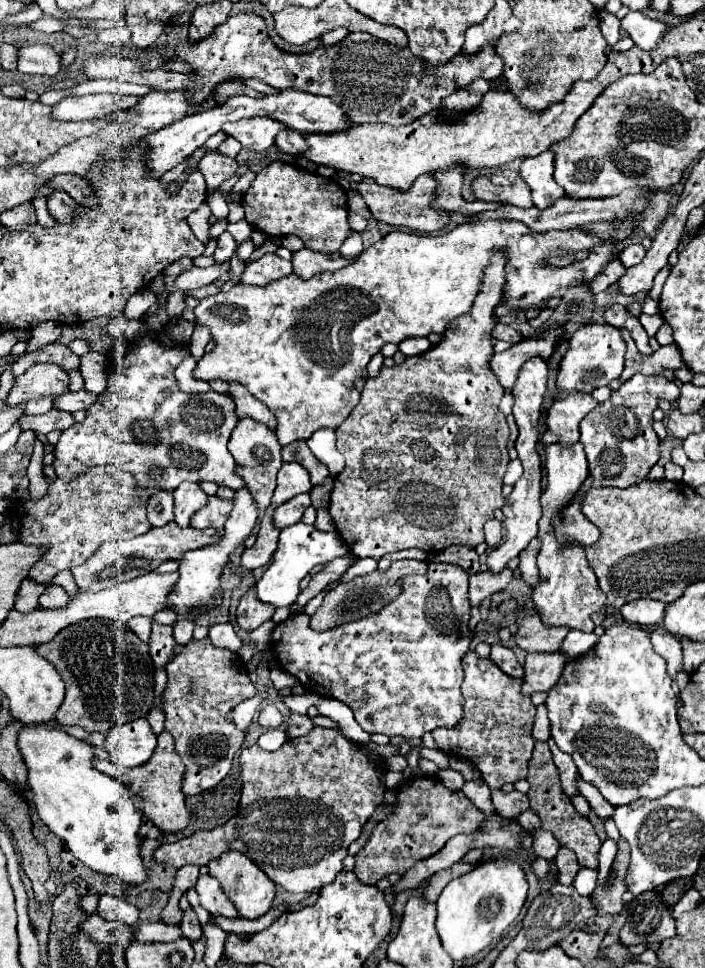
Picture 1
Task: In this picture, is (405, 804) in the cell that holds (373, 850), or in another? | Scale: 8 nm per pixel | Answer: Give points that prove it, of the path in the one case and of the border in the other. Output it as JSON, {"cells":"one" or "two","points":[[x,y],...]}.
{"cells":"one","points":[[398,834]]}

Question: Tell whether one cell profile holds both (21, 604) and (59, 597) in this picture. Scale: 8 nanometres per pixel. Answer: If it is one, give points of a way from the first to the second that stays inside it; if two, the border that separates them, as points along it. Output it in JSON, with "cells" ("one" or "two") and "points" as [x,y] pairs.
{"cells":"two","points":[[39,606],[39,598],[40,595],[42,595],[42,593],[46,590],[46,585]]}

